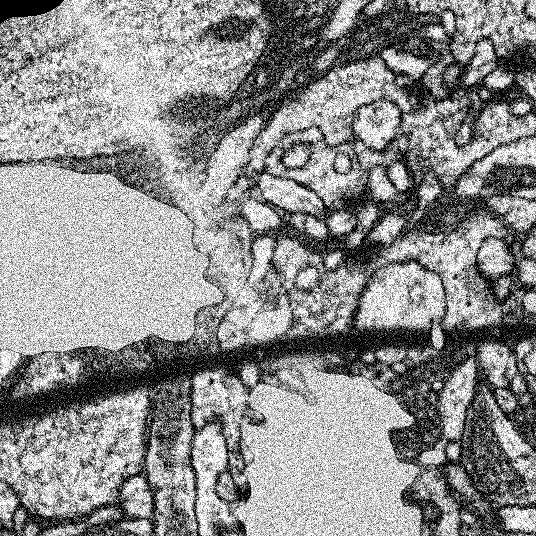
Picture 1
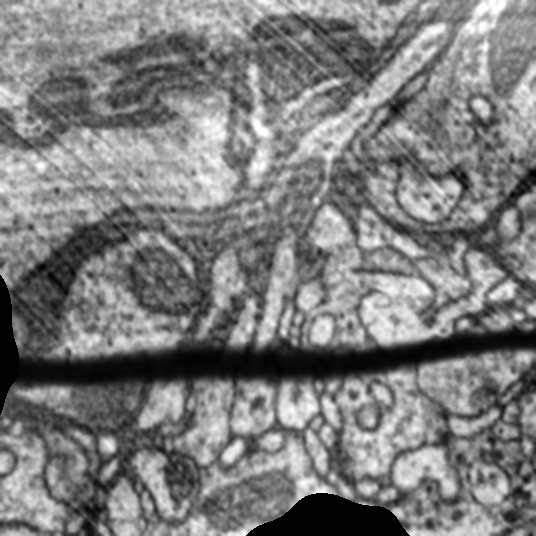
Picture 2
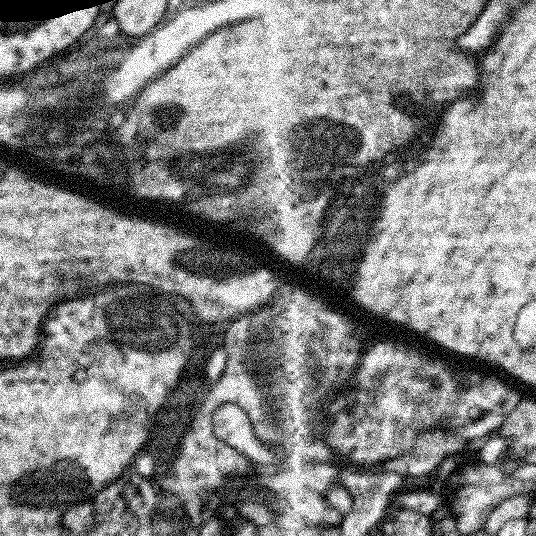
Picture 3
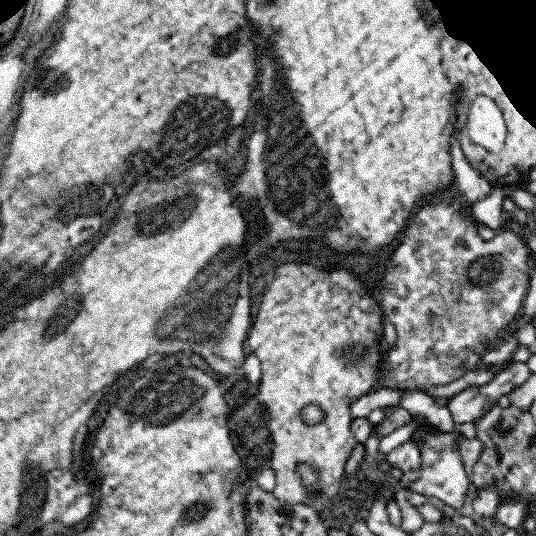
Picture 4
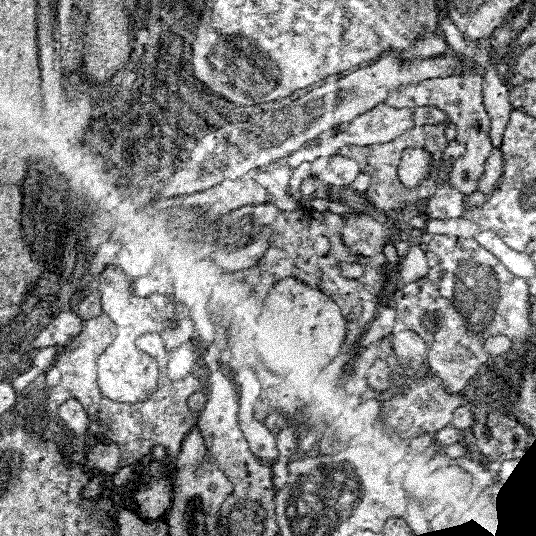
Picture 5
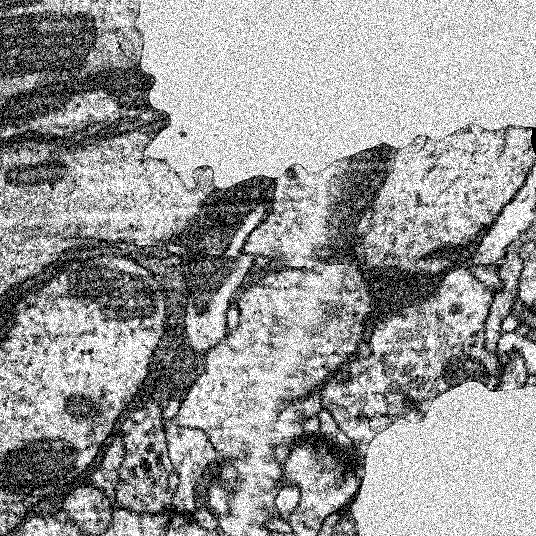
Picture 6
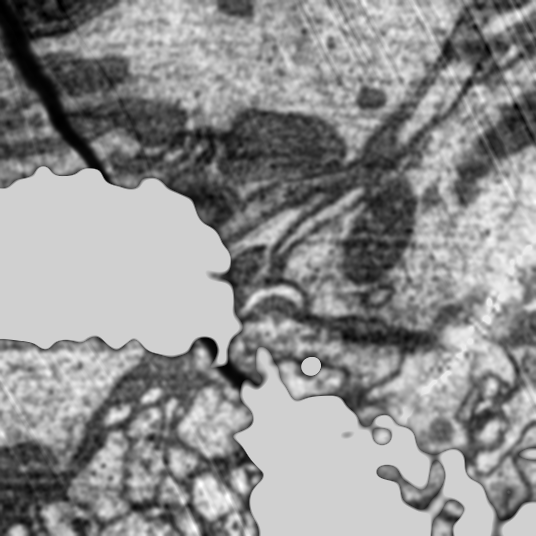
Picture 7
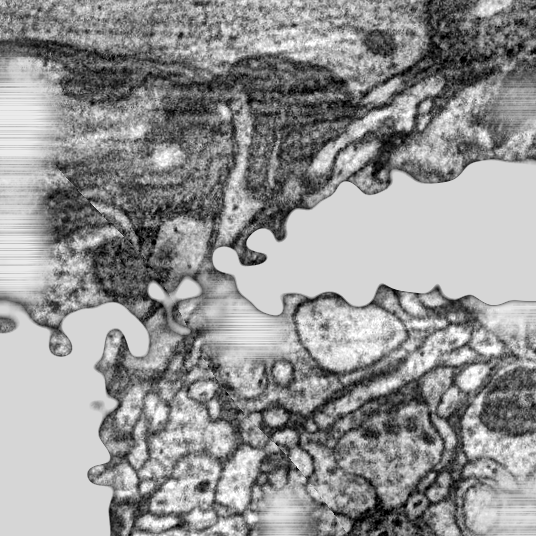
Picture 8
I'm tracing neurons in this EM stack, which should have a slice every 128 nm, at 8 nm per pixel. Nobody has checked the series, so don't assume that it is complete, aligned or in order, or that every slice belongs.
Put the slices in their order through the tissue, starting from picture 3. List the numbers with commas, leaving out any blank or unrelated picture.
3, 4, 6, 7, 2, 8, 5, 1

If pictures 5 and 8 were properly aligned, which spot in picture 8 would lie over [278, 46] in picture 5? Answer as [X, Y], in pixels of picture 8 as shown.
[91, 300]

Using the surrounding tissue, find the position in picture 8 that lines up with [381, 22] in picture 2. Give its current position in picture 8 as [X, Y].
[382, 74]

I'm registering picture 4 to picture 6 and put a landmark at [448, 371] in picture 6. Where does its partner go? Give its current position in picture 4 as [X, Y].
[468, 280]

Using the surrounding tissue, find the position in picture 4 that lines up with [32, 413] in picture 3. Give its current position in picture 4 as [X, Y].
[148, 526]

